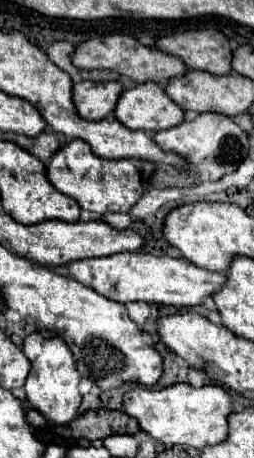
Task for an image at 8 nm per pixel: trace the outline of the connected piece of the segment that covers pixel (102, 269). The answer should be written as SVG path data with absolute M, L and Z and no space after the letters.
M122 252L108 258L70 262L68 276L114 302L126 304L132 300L142 300L142 302L156 302L156 304L170 304L170 306L202 304L202 300L206 296L212 296L216 290L220 290L226 280L226 274L198 268L186 258L154 256L148 252Z

